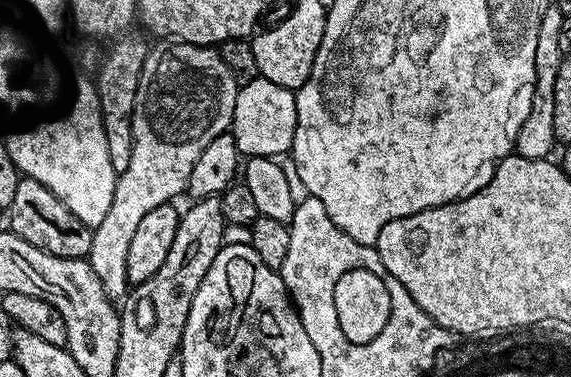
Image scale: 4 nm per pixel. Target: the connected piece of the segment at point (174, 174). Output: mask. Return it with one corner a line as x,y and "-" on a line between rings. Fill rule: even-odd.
173,40
172,42
157,42
157,45
150,47
145,54
143,62
143,74
139,78
139,90
135,98
135,110
133,111
133,149
131,150
131,166
127,166
127,170
123,170
117,177
117,185
115,186
115,194
111,198
111,210
107,210
107,218
103,218
103,222
99,222
99,226
93,229
93,241
91,242
91,250
87,257
89,265
95,270
95,274
99,274
99,282
103,282
103,290
109,299
117,302
122,299
130,291
131,285
127,278
127,249
131,246
131,237
135,235
135,230
139,227
139,222
145,217
150,210
155,210
155,206
163,206
170,202
176,201
176,196
180,192
184,193
189,187
189,179
191,178
191,166
195,166
195,162
199,162
199,154
203,154
203,150
207,150
207,146
211,146
211,142
215,142
215,138
226,135
230,131
233,122
233,111
235,110
235,98
237,97
237,89
239,82
231,74
231,70
227,66
227,62
223,62
220,51
216,47
207,44
185,44
182,40

